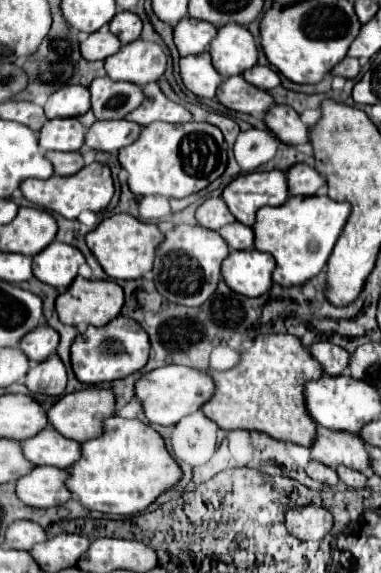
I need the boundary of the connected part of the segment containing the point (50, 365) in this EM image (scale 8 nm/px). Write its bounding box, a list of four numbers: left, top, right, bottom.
[24,354,66,396]

